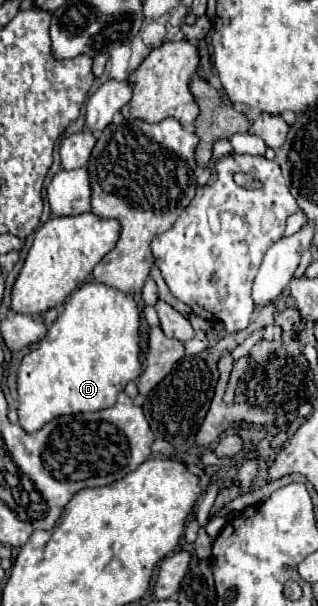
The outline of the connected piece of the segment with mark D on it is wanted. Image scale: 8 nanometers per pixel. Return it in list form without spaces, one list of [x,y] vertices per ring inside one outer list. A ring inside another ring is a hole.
[[[102,282],[82,284],[64,302],[64,312],[38,342],[38,346],[28,352],[18,370],[18,424],[26,432],[40,430],[46,422],[78,412],[96,412],[110,408],[124,386],[142,374],[140,362],[140,308],[132,294],[120,292]]]

